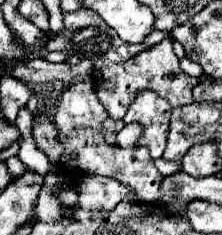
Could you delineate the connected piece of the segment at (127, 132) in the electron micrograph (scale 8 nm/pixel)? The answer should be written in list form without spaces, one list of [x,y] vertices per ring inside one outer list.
[[[129,123],[117,133],[117,145],[119,147],[135,147],[141,137],[141,125],[139,123]]]

